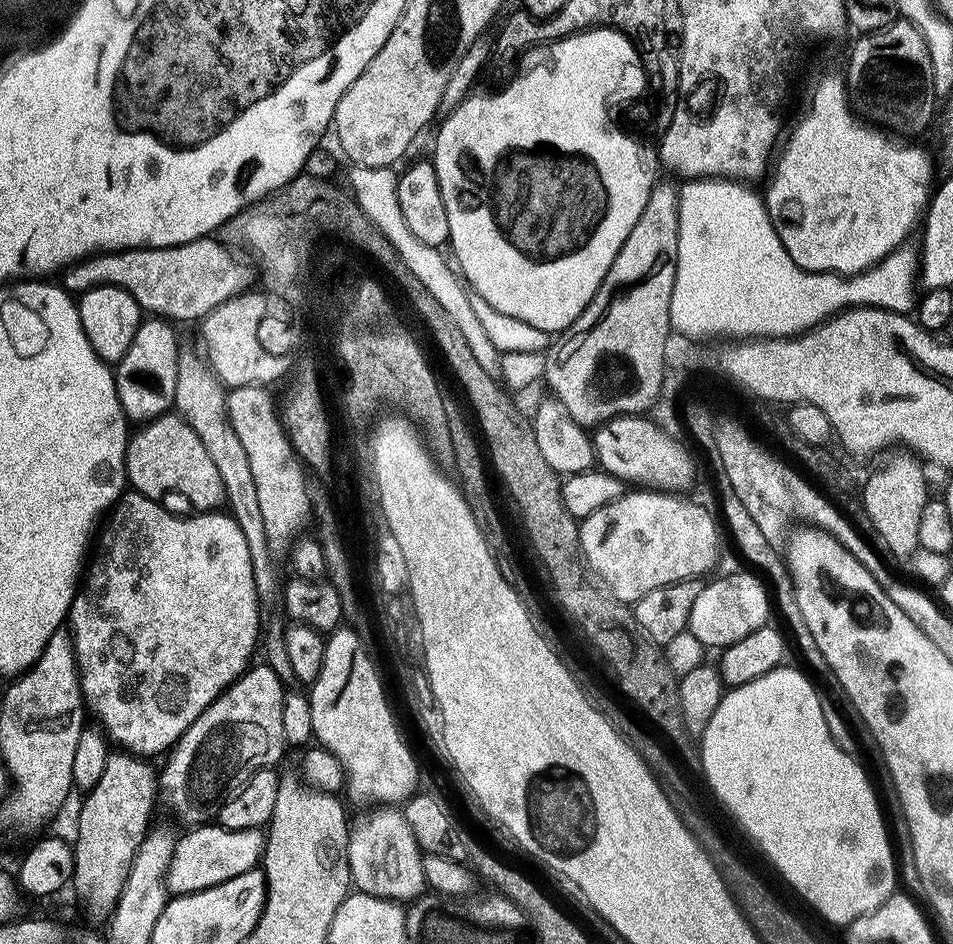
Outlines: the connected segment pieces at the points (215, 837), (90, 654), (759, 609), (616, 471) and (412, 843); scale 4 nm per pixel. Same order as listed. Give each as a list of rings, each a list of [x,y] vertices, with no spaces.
[[[196,826],[176,841],[176,849],[168,867],[169,893],[184,896],[188,892],[218,886],[238,874],[246,874],[261,863],[264,854],[265,833],[259,828],[230,830],[219,826]]]
[[[128,490],[121,495],[107,517],[108,525],[99,533],[96,544],[96,557],[91,557],[82,580],[82,587],[72,600],[68,609],[67,623],[70,625],[72,641],[76,647],[76,664],[80,667],[80,689],[84,695],[87,711],[96,715],[95,723],[104,729],[104,735],[113,745],[127,750],[133,756],[153,758],[161,752],[167,753],[172,745],[217,698],[226,691],[238,677],[244,675],[256,648],[256,639],[261,639],[260,611],[262,605],[254,586],[254,570],[250,562],[250,550],[238,522],[231,515],[215,510],[191,514],[192,516],[175,516],[167,512],[163,503],[143,496],[142,493]]]
[[[732,572],[729,576],[718,577],[717,580],[709,579],[709,584],[705,583],[701,587],[698,598],[690,610],[688,631],[694,634],[694,638],[698,638],[698,642],[704,644],[705,649],[729,648],[734,642],[742,642],[746,634],[754,634],[754,630],[769,623],[770,592],[767,587],[764,589],[765,581],[759,575],[756,576],[751,576],[748,572]]]
[[[647,415],[616,416],[599,425],[591,433],[592,449],[596,451],[596,464],[603,471],[623,482],[633,480],[633,485],[680,494],[692,484],[696,474],[693,460],[676,441],[671,432],[664,432]]]
[[[376,810],[365,828],[351,833],[348,842],[348,865],[353,885],[359,891],[380,896],[384,900],[411,902],[425,895],[424,879],[425,853],[420,851],[418,842],[406,822],[403,811]]]

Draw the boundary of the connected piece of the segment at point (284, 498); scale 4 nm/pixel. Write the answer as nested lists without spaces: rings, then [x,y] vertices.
[[[259,384],[233,388],[227,393],[228,417],[230,426],[234,426],[234,434],[238,434],[238,442],[246,449],[246,459],[250,461],[250,470],[254,473],[254,486],[258,490],[258,503],[262,509],[262,522],[266,522],[266,538],[273,553],[287,553],[290,545],[297,539],[304,527],[309,527],[312,515],[311,500],[308,497],[309,477],[306,475],[305,465],[292,449],[291,442],[281,424],[277,401],[272,401],[272,396],[267,387]]]

